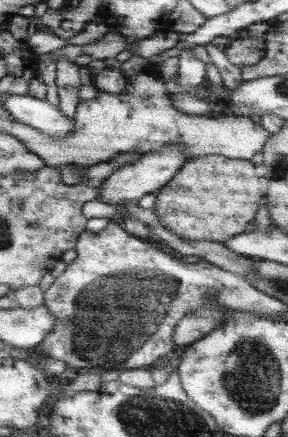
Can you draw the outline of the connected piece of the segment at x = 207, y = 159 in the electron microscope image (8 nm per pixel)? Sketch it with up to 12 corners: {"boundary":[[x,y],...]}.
{"boundary":[[190,159],[154,207],[167,229],[221,242],[261,203],[249,161]]}

